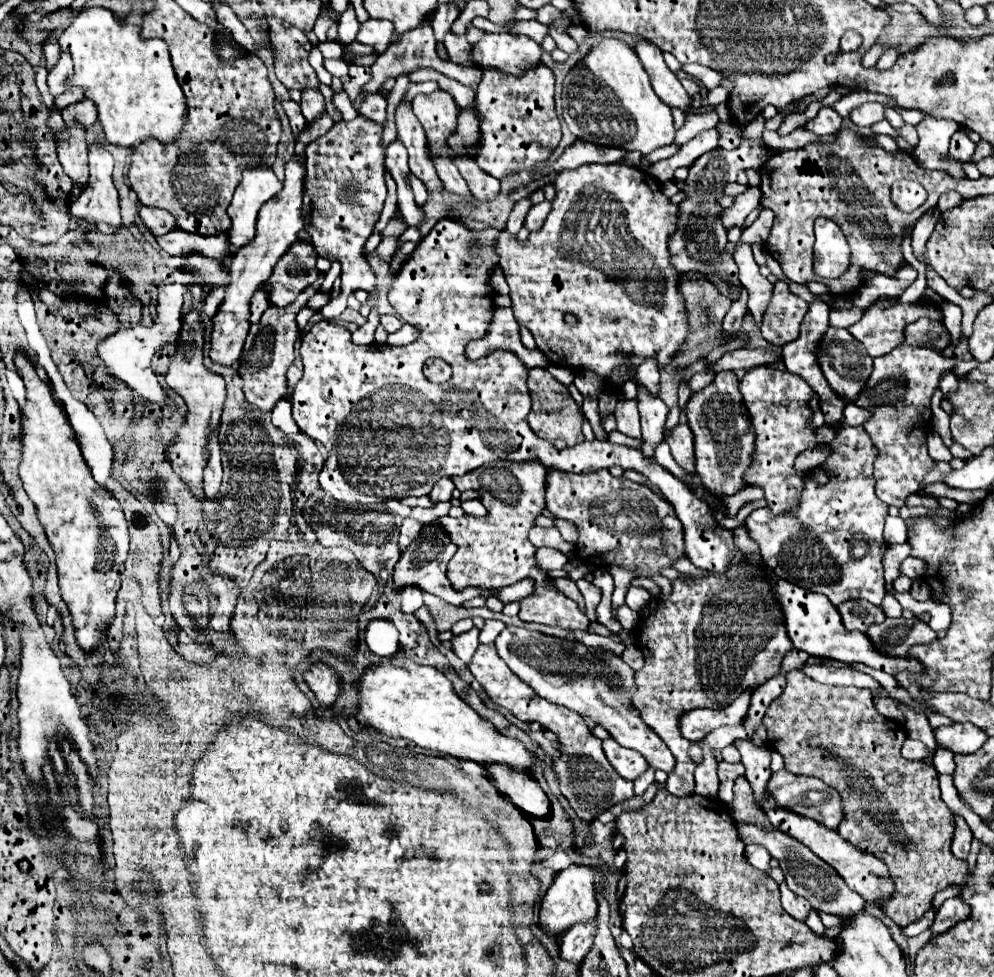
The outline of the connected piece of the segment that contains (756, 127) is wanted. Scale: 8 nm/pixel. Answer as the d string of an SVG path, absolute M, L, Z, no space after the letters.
M759 114L759 116L757 116L757 118L753 120L753 122L749 122L747 126L743 126L743 138L751 138L751 140L761 142L764 145L766 157L770 158L773 152L771 152L770 149L766 148L762 137L762 132L763 116L761 116L761 114Z

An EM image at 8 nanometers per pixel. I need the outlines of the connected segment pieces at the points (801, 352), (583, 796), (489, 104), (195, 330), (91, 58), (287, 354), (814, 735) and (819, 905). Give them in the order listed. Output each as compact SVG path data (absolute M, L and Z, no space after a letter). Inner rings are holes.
M815 300L809 306L811 308L801 324L799 338L785 344L781 356L787 372L801 376L815 390L825 424L833 426L837 432L835 440L829 442L829 458L819 466L829 472L829 484L817 484L805 476L805 488L799 496L795 512L797 520L793 520L793 524L791 520L769 520L765 516L767 510L753 510L747 518L747 530L751 538L757 540L765 564L769 564L777 576L783 576L783 580L789 580L809 592L825 594L835 606L853 598L863 598L881 606L885 596L881 558L887 550L883 524L889 506L875 494L873 462L877 458L877 446L869 440L863 426L849 426L843 422L845 404L829 388L825 376L821 376L821 366L817 366L817 344L821 344L821 336L825 336L829 308L821 300ZM777 522L781 522L781 528L777 528Z
M481 644L477 648L477 652L469 664L469 670L497 706L507 708L521 722L527 722L527 724L537 722L537 724L541 724L541 728L557 734L559 746L565 748L565 756L573 758L567 762L573 762L573 764L553 764L553 770L559 780L559 790L567 798L569 806L575 810L577 818L587 820L587 822L595 820L607 808L633 798L633 782L621 780L621 776L617 776L617 772L613 772L613 766L609 764L609 760L605 758L605 752L601 748L601 740L591 734L583 716L565 706L557 706L557 704L551 704L551 702L539 698L531 686L527 686L521 678L517 678L507 668L507 664L497 656L497 650L493 644L489 644L489 646Z
M537 64L537 68L525 72L525 76L509 76L505 72L497 72L495 68L483 68L483 78L477 88L477 110L481 118L481 150L475 160L481 170L495 178L503 178L519 170L535 170L549 158L549 154L561 140L561 126L553 102L553 84L555 76L545 64Z
M189 312L185 316L179 342L177 342L177 350L175 350L175 356L171 360L165 380L167 380L167 386L173 392L177 392L187 406L187 412L183 416L183 426L177 432L177 436L169 442L165 454L173 466L173 472L189 486L191 494L197 500L203 500L205 498L203 468L209 460L209 450L205 446L209 442L211 430L219 426L219 418L221 418L221 410L225 402L225 380L223 376L211 374L207 368L203 368L203 324L199 322L199 312Z
M83 8L59 38L59 50L73 58L73 76L65 86L85 88L85 98L97 108L103 142L133 148L149 138L161 144L179 140L187 124L187 102L163 40L143 40L139 26L119 22L105 8Z
M289 304L285 308L267 308L261 322L249 328L237 372L243 378L245 400L257 406L261 412L271 412L275 404L287 396L287 370L293 364L293 346L299 336L295 322L299 310L301 306L297 304Z
M791 670L791 672L785 676L785 688L783 688L781 696L775 698L775 700L769 704L769 708L767 708L767 712L765 712L765 718L763 718L763 724L765 724L765 728L767 728L767 742L769 742L769 746L771 746L773 750L777 750L777 752L783 756L783 760L785 760L785 770L787 770L787 772L791 772L791 774L795 774L795 776L813 776L813 778L819 778L819 780L823 780L825 784L829 784L831 788L839 790L841 808L845 808L845 822L841 822L841 824L837 826L837 834L839 834L843 840L847 840L849 844L853 844L855 848L859 848L859 850L863 850L863 852L867 852L867 854L873 854L873 856L881 858L881 860L887 864L889 874L891 874L891 878L895 880L895 888L897 888L897 890L895 890L893 898L889 898L889 902L883 906L883 912L885 912L895 924L907 926L907 924L919 920L927 910L931 910L931 906L933 906L933 896L935 896L937 892L945 890L945 888L951 886L951 884L957 884L957 886L963 884L963 880L965 880L967 874L969 874L969 868L967 868L967 862L965 862L965 860L955 858L953 852L951 852L951 840L953 840L953 832L955 832L955 816L951 814L951 810L947 808L947 804L941 800L939 780L937 780L939 774L935 772L933 766L929 766L929 764L925 764L925 762L923 762L923 764L913 764L913 762L909 762L909 760L905 760L905 758L901 756L901 744L907 740L907 730L905 730L903 724L893 722L893 720L887 720L887 718L883 718L883 716L875 710L871 690L855 688L855 686L849 686L849 688L845 688L845 686L825 686L825 684L819 684L819 682L811 680L811 678L805 676L801 670ZM889 772L899 772L899 774L903 776L903 780L901 780L899 784L889 784L889 782L885 782L885 776L887 776Z
M737 826L737 832L741 840L745 840L745 844L763 846L771 854L771 858L779 860L779 868L785 874L785 882L789 890L795 892L797 896L803 896L815 910L835 914L835 916L849 916L849 912L853 914L865 908L865 900L857 892L851 892L845 886L843 878L837 876L837 872L827 862L817 858L799 840L793 840L793 836L785 836L785 832L777 828L769 830L769 828L753 828L753 826Z

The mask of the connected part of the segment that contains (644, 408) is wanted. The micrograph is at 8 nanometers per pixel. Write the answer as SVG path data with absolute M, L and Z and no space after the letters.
M639 386L637 400L639 400L641 428L643 428L641 452L645 452L645 456L649 456L653 460L655 448L659 446L659 442L663 442L663 426L665 426L665 418L669 414L669 406L659 398L649 396L649 392L641 386Z

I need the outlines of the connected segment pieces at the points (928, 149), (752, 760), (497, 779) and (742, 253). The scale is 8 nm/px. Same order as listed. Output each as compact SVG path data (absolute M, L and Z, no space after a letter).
M925 116L917 126L919 146L913 152L917 164L925 170L945 170L953 178L965 178L959 160L949 156L949 140L961 126L949 118Z
M737 740L733 746L741 752L741 762L745 766L745 778L749 780L749 784L753 788L755 804L763 810L767 780L771 776L771 770L769 770L771 752L767 748L755 746L751 740Z
M485 764L485 770L497 792L507 796L519 810L537 818L549 816L549 798L527 772L517 772L505 764Z
M747 242L737 244L733 258L739 268L739 281L749 294L749 300L747 300L749 312L751 312L755 324L761 326L763 312L773 294L773 284L760 274L759 265L753 258L751 244L747 244Z

